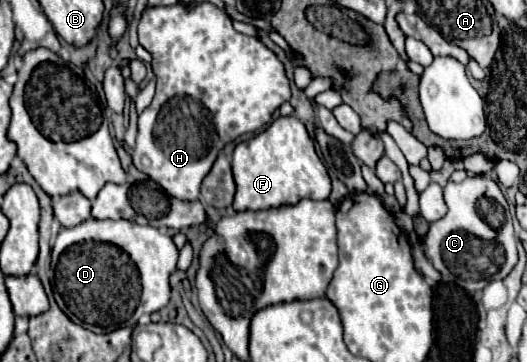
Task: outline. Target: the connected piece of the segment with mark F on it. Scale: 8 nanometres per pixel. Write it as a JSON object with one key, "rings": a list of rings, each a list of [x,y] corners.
{"rings":[[[289,115],[277,117],[263,133],[243,141],[233,151],[233,177],[237,193],[233,201],[235,211],[259,211],[279,207],[281,203],[297,203],[299,199],[327,199],[331,193],[331,179],[323,167],[313,137],[305,125]]]}

